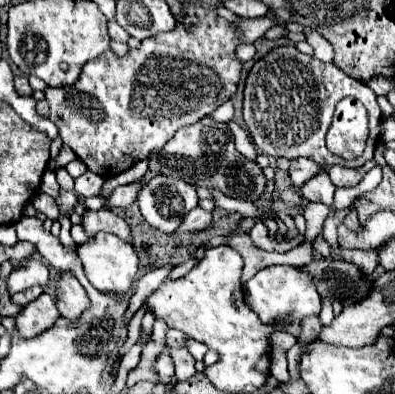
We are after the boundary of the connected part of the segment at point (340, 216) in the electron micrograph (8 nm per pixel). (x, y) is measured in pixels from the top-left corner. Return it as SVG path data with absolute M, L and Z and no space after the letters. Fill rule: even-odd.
M351 205L347 209L341 210L340 212L336 212L334 214L330 214L323 223L323 231L322 236L329 243L331 247L331 256L333 259L339 260L341 256L338 252L338 244L337 244L337 227L340 223L344 221L346 216L355 210L354 205Z

